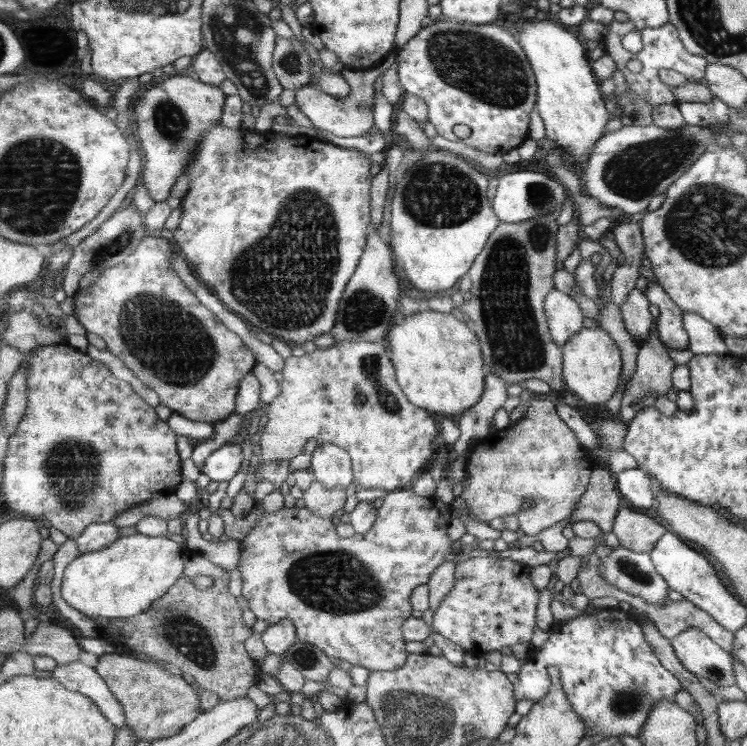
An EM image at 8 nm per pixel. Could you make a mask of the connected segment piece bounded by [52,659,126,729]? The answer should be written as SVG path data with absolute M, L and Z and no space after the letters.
M78 659L66 666L57 666L52 678L58 680L67 690L80 692L99 708L99 711L118 729L126 725L122 705L112 695L106 682L94 667L87 666Z

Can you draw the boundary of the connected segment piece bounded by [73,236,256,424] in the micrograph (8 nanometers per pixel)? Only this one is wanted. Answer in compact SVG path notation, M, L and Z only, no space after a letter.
M145 236L122 262L107 268L99 276L98 280L88 287L86 291L77 291L74 296L74 316L80 321L87 332L98 334L106 342L107 350L118 357L132 372L148 387L158 393L160 404L168 406L174 413L194 420L194 422L216 423L224 420L235 412L235 402L240 381L251 372L255 365L254 354L246 346L242 339L232 332L221 320L209 309L206 308L196 295L182 282L182 279L176 274L172 264L173 246L164 237Z

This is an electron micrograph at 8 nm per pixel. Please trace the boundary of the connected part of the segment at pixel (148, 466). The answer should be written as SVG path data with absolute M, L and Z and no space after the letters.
M52 344L38 347L29 352L29 365L26 373L27 409L22 420L8 439L8 450L4 461L2 488L7 504L14 512L20 512L26 518L41 521L46 517L55 528L54 531L66 534L70 539L78 539L88 524L113 522L118 514L150 499L175 494L178 484L182 482L181 458L177 451L177 434L170 430L168 421L156 415L154 407L140 398L134 389L123 380L116 378L106 365L94 360L67 344Z

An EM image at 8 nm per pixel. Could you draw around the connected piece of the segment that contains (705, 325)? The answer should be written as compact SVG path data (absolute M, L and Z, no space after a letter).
M683 312L683 325L689 338L687 350L690 350L694 355L731 355L721 332L699 314Z

